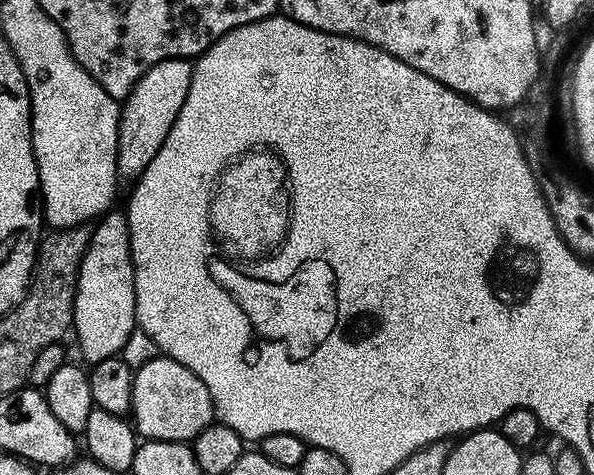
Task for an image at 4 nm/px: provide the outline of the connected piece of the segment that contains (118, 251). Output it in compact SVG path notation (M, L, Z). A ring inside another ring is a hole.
M108 211L94 222L89 247L85 251L85 259L81 259L81 271L77 279L75 292L75 320L73 322L73 337L79 340L79 353L87 363L104 361L110 357L122 354L125 339L137 327L135 320L135 268L131 258L131 236L126 212Z

